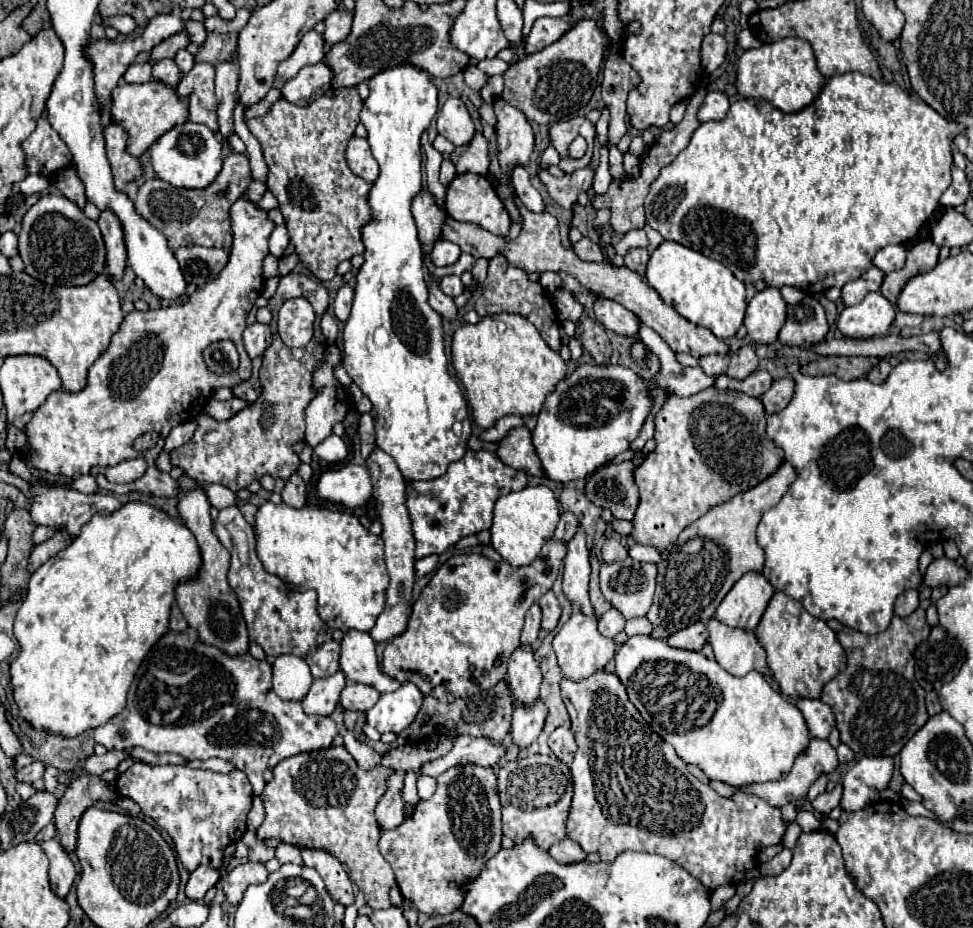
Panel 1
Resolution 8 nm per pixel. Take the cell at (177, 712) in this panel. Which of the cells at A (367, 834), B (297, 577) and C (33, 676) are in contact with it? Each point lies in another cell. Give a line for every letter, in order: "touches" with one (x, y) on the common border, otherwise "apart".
A: touches (301, 753)
B: apart
C: touches (132, 681)

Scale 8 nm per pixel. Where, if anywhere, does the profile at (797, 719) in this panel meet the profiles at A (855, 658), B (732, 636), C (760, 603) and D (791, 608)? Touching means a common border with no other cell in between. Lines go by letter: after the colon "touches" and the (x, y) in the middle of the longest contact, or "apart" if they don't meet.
A: apart
B: touches (736, 675)
C: apart
D: touches (786, 696)

